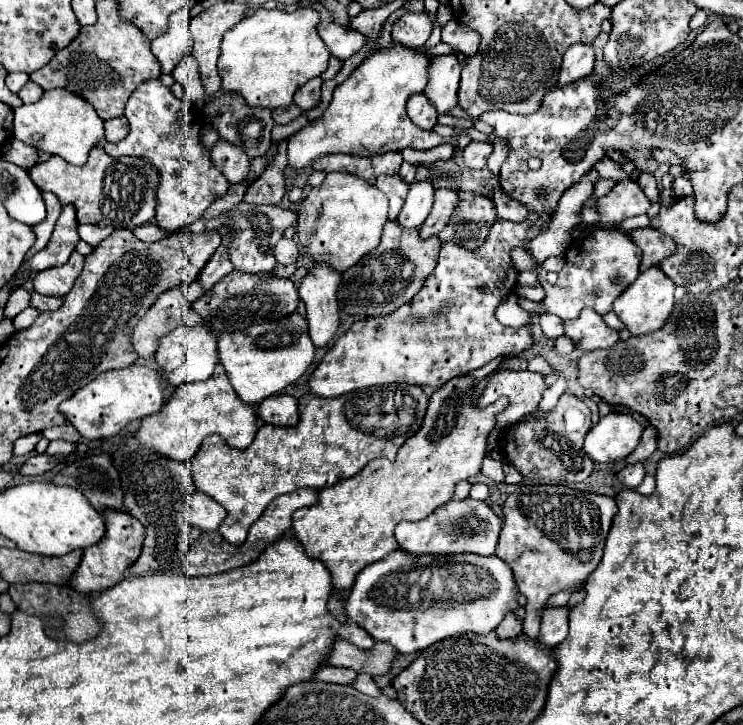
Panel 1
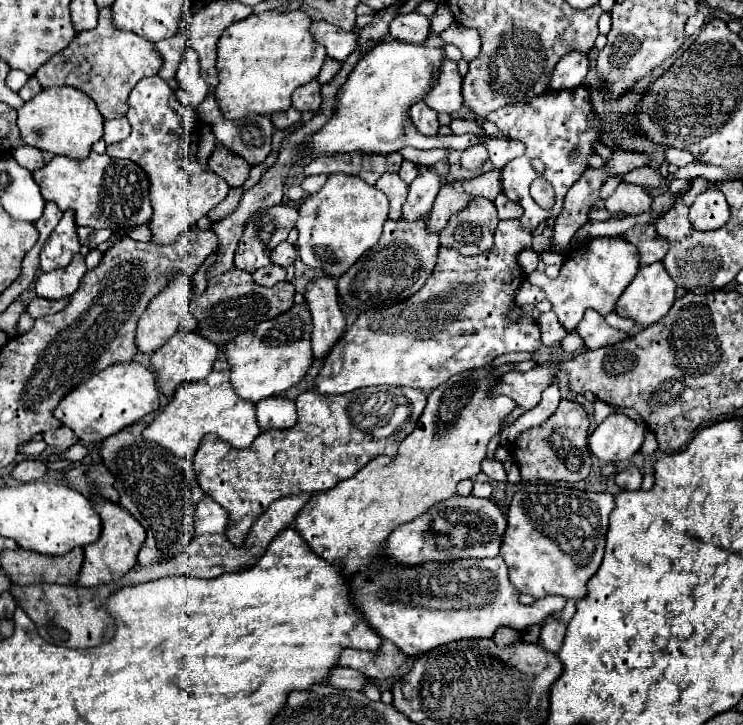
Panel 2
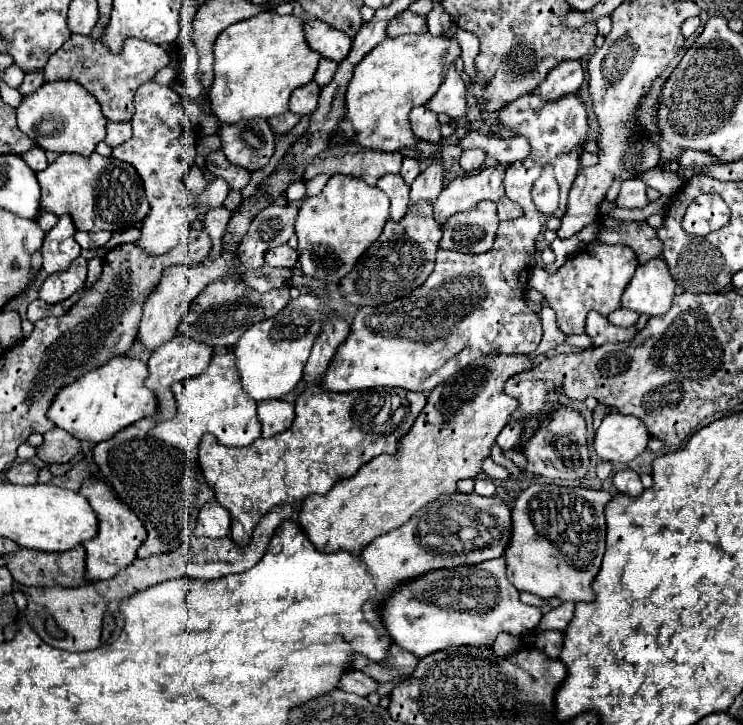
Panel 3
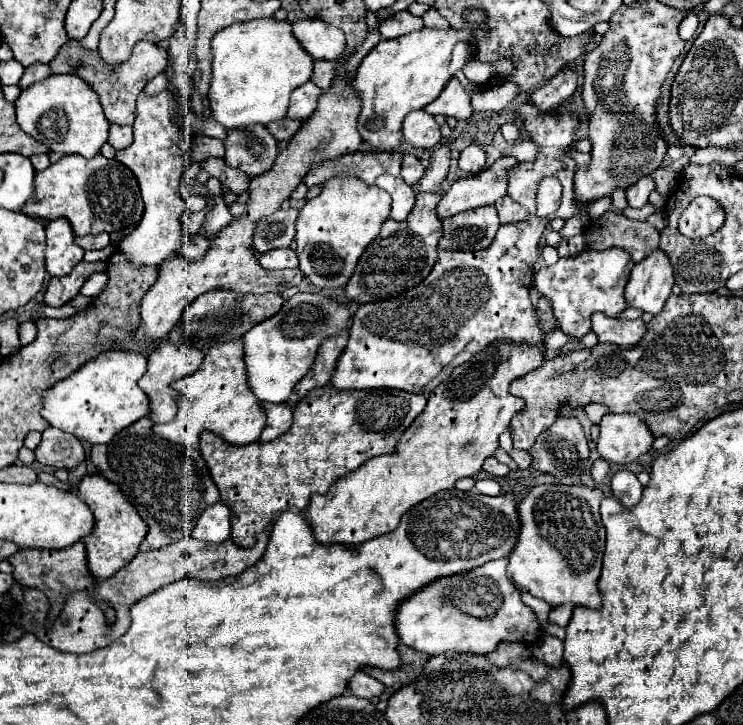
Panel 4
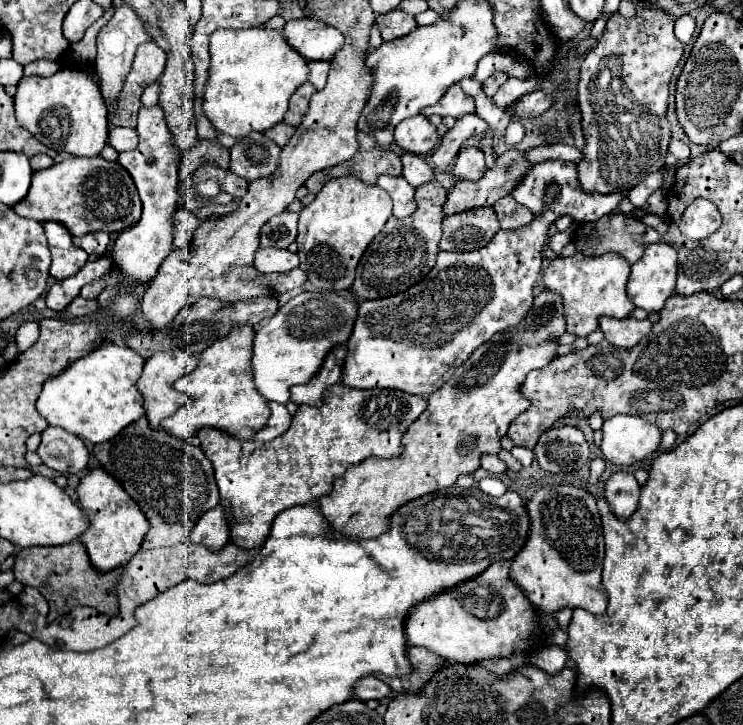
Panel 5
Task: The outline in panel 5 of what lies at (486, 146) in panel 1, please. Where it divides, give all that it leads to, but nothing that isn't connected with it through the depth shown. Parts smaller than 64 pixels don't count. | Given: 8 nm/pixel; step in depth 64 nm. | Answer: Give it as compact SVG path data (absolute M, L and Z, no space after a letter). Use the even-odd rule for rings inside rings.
M464 148L458 152L458 160L452 170L456 176L464 180L478 180L486 172L486 162L484 162L484 152L478 148Z

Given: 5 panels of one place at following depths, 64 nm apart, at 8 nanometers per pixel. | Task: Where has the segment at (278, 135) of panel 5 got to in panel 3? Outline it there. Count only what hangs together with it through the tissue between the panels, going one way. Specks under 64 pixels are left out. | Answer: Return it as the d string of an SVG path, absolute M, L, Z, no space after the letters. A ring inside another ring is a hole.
M284 112L284 114L268 120L268 124L272 126L272 130L274 130L276 134L284 134L284 132L292 130L292 128L298 124L298 120L300 120L298 114L294 114L294 112Z

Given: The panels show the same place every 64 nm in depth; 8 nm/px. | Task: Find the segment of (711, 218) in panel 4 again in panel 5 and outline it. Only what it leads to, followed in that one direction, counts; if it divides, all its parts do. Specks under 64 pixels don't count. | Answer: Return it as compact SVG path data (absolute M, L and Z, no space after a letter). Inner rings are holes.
M696 198L680 218L680 232L690 240L702 240L714 234L722 224L722 216L716 206L708 206L708 200Z

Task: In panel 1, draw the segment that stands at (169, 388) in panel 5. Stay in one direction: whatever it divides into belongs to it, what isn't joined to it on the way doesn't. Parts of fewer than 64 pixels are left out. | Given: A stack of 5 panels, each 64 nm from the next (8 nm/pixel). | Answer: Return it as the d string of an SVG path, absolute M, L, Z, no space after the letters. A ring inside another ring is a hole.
M178 324L172 332L168 332L166 336L160 338L156 362L164 370L168 382L174 386L208 380L218 364L218 360L216 360L216 336L204 324L194 326L194 328L188 328L186 324Z

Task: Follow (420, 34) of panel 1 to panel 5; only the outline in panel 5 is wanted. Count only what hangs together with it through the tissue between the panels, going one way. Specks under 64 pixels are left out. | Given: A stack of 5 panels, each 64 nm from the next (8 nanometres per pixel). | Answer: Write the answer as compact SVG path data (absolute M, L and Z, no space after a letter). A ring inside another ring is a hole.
M394 8L392 12L386 12L386 14L378 16L376 24L380 28L382 40L394 40L394 38L406 36L408 32L416 30L416 26L418 26L418 22L414 20L414 16L402 12L400 8Z

